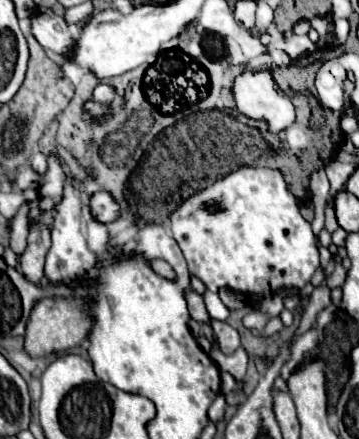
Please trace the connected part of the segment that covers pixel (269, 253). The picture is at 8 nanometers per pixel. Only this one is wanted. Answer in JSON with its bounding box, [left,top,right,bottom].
[169,167,319,303]

